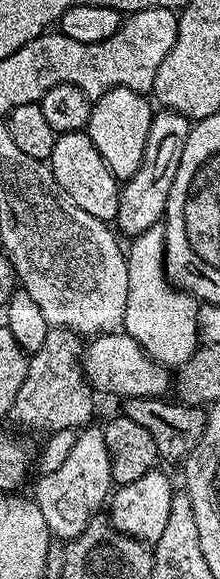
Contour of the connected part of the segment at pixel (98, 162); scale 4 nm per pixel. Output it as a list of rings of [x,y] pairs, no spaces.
[[[86,132],[57,134],[48,164],[56,183],[60,183],[60,187],[70,196],[72,203],[76,203],[76,207],[107,223],[117,218],[120,183],[112,175],[108,163],[104,163],[100,151],[96,151],[96,143],[92,143]]]

